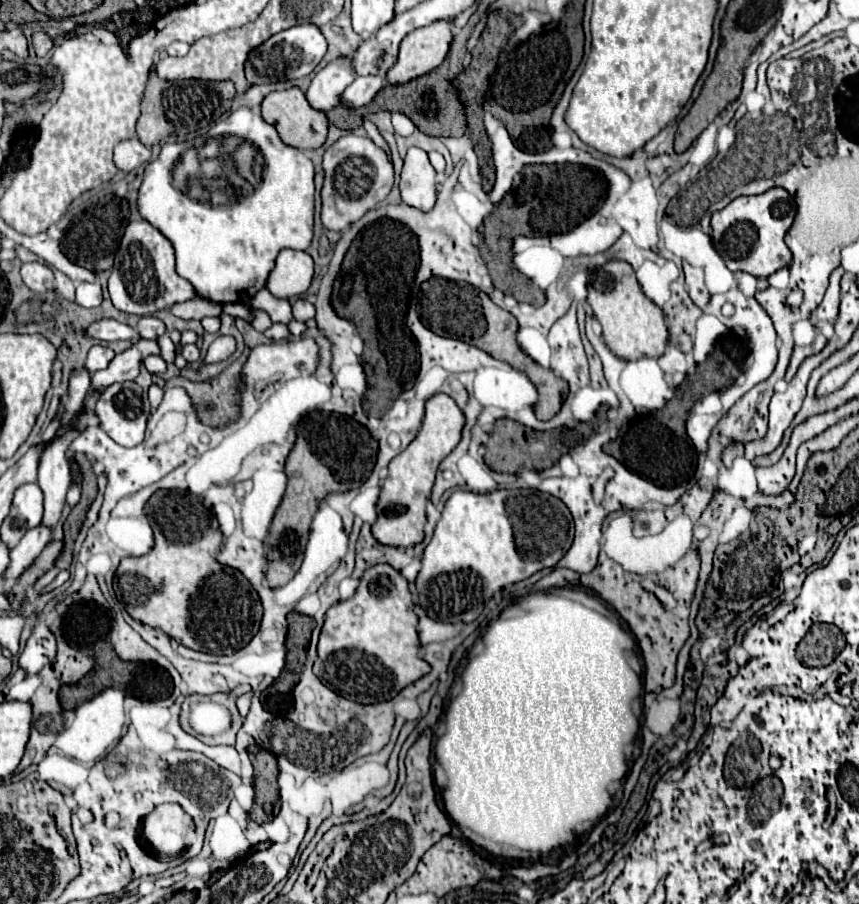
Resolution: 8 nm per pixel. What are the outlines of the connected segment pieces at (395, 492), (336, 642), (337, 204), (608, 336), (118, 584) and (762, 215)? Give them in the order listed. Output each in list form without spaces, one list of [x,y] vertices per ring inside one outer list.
[[[440,393],[426,401],[424,421],[416,439],[388,465],[388,477],[380,489],[380,497],[376,503],[378,519],[372,525],[372,535],[378,543],[390,547],[412,547],[424,539],[426,501],[434,485],[436,469],[444,461],[444,457],[448,457],[450,451],[458,445],[462,427],[464,415],[452,397]]]
[[[390,565],[364,571],[354,597],[332,605],[318,641],[314,675],[334,693],[356,703],[382,703],[424,677],[430,665],[418,657],[418,617],[406,579]]]
[[[344,135],[324,153],[324,185],[322,185],[322,225],[332,231],[344,231],[356,223],[366,211],[374,209],[392,189],[394,169],[388,155],[368,137]]]
[[[608,261],[592,271],[588,283],[588,303],[594,317],[602,325],[602,335],[608,349],[618,357],[636,361],[642,357],[660,357],[664,353],[668,329],[662,309],[650,303],[650,299],[642,293],[634,269],[626,261]]]
[[[182,489],[156,491],[144,511],[154,529],[154,547],[142,557],[124,557],[114,575],[114,593],[130,617],[162,629],[196,651],[232,655],[246,647],[258,633],[262,603],[240,571],[216,561],[222,545],[216,515]]]
[[[774,187],[774,189],[770,189],[762,195],[754,195],[754,197],[738,197],[730,205],[726,205],[722,211],[716,211],[712,215],[712,239],[714,239],[716,251],[720,253],[726,267],[732,271],[746,271],[754,277],[770,277],[774,271],[790,265],[790,261],[792,261],[792,253],[784,243],[784,235],[790,229],[794,215],[796,215],[794,199],[790,197],[790,193],[786,189],[780,189],[780,187]]]

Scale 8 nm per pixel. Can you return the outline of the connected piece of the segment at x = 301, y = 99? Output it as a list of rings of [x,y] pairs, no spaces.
[[[290,87],[284,91],[272,91],[262,101],[262,117],[266,123],[274,125],[286,145],[296,149],[316,149],[322,147],[328,137],[328,117],[324,111],[310,107],[304,91],[300,87]]]

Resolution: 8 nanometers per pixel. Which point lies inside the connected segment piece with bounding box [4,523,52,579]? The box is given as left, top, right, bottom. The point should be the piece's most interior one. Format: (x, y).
(31, 545)

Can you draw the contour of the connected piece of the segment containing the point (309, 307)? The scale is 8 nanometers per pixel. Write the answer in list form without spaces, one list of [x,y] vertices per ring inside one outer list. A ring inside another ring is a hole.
[[[298,299],[292,305],[292,315],[296,321],[308,321],[314,317],[314,305],[306,299]]]

